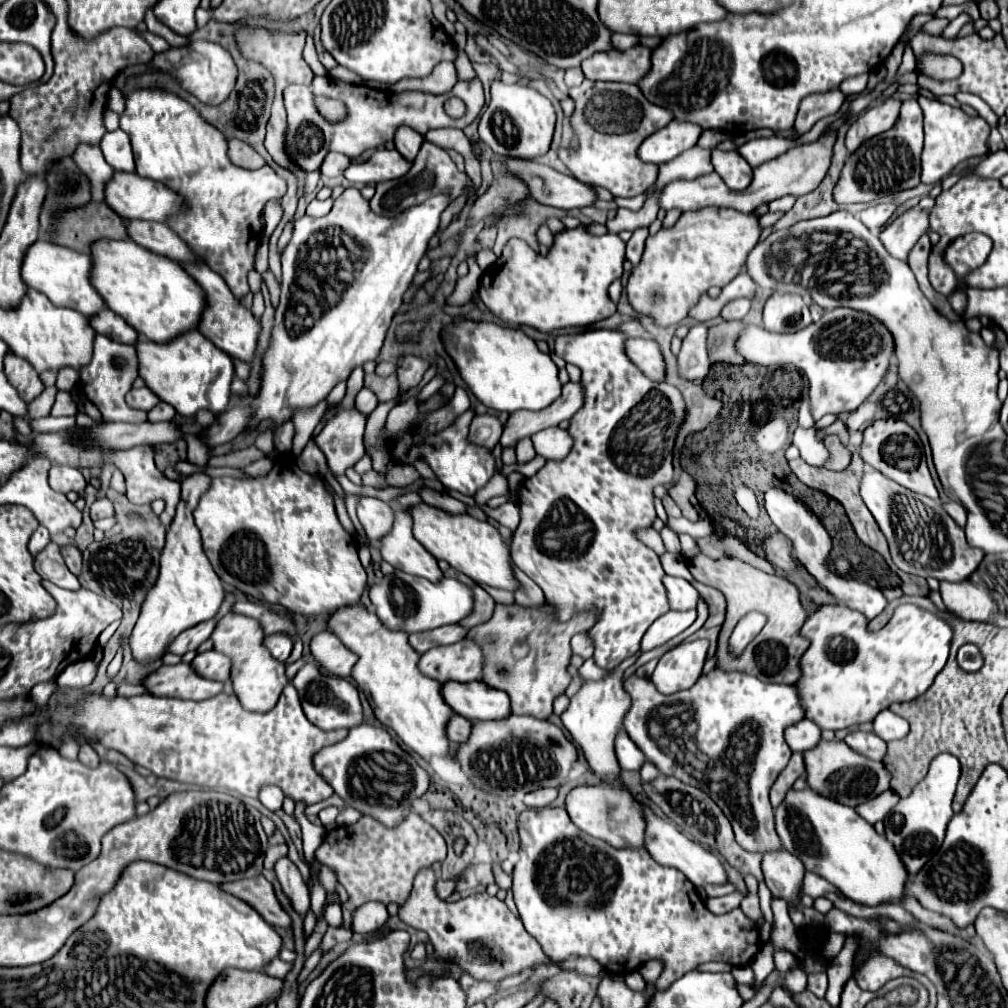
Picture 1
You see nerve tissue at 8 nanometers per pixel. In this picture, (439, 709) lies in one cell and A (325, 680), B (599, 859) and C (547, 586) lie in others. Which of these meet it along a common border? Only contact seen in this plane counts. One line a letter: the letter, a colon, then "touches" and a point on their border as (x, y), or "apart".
A: touches (354, 683)
B: apart
C: apart

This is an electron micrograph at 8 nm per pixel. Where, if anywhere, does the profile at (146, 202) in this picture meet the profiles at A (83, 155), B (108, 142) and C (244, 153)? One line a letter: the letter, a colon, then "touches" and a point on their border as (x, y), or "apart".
A: touches (105, 183)
B: touches (124, 171)
C: apart

